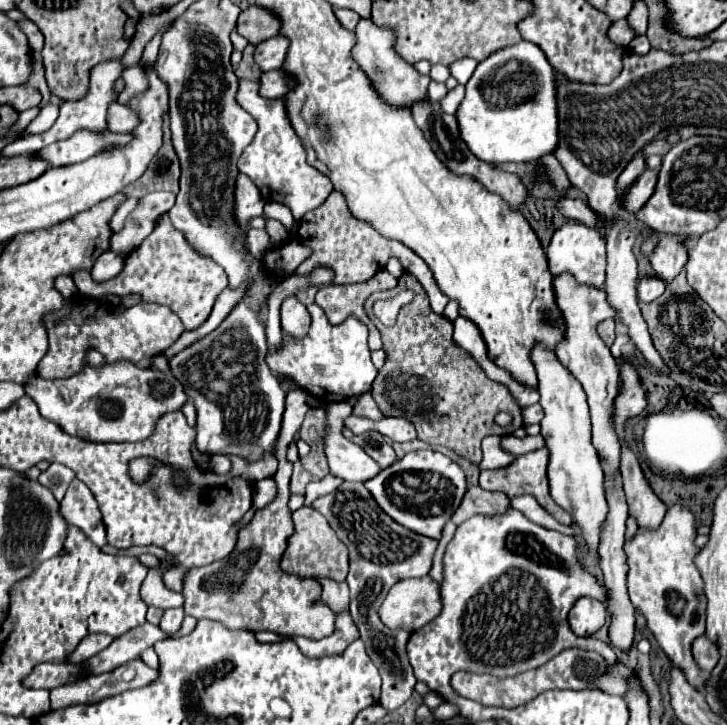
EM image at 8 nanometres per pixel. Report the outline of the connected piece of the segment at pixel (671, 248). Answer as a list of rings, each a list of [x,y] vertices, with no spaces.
[[[664,236],[650,256],[654,274],[658,278],[664,278],[666,284],[672,282],[680,274],[680,270],[686,266],[688,254],[684,246],[680,244],[684,238],[686,236]]]

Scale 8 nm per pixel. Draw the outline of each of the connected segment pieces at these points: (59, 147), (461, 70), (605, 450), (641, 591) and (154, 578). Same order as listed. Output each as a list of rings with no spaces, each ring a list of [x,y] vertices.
[[[80,130],[72,138],[56,142],[42,150],[42,156],[50,166],[68,166],[88,160],[106,146],[124,146],[130,140],[130,134],[114,134],[104,130],[104,134],[92,134],[92,130]]]
[[[462,58],[462,60],[456,60],[452,66],[448,66],[448,70],[450,70],[452,78],[456,78],[460,84],[466,84],[470,80],[470,76],[472,76],[476,66],[478,66],[476,60]]]
[[[560,274],[554,278],[554,292],[556,292],[556,304],[566,318],[566,338],[558,346],[556,354],[560,362],[570,370],[570,374],[582,384],[588,396],[588,406],[592,416],[592,440],[600,454],[604,474],[612,476],[620,472],[620,442],[612,422],[612,406],[620,384],[618,384],[618,368],[614,356],[610,354],[610,348],[598,338],[596,324],[614,316],[614,310],[606,302],[604,290],[580,286],[570,274]]]
[[[672,506],[666,512],[662,526],[654,532],[638,530],[632,542],[624,544],[628,558],[628,596],[636,610],[640,610],[654,634],[658,646],[668,654],[668,658],[680,666],[698,690],[704,688],[704,676],[694,664],[690,654],[690,644],[694,638],[704,634],[706,620],[706,598],[702,592],[702,578],[694,566],[694,556],[698,548],[694,546],[696,528],[694,514],[686,506]]]
[[[148,570],[144,587],[140,588],[140,596],[146,602],[146,606],[156,606],[156,608],[162,608],[162,610],[180,608],[184,604],[182,594],[172,592],[164,586],[160,570]]]

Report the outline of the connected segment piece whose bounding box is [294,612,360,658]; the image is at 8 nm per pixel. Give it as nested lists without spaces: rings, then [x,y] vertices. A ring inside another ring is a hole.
[[[342,612],[336,616],[336,630],[332,636],[322,638],[322,640],[308,640],[308,638],[294,638],[298,648],[312,658],[322,658],[322,656],[332,656],[332,654],[342,654],[354,640],[358,640],[358,628],[352,622],[348,612]]]

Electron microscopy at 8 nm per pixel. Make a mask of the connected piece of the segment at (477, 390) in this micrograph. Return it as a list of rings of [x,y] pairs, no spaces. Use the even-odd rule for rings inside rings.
[[[408,272],[400,276],[398,286],[388,290],[388,294],[398,294],[402,290],[412,290],[414,298],[412,302],[400,308],[394,326],[384,326],[372,314],[372,304],[378,300],[378,294],[382,292],[374,292],[364,302],[364,310],[368,318],[374,320],[376,328],[382,334],[384,352],[386,352],[386,362],[372,384],[372,396],[384,416],[408,418],[418,430],[418,440],[426,444],[444,446],[456,452],[460,458],[466,458],[472,464],[480,464],[482,438],[488,434],[506,436],[512,434],[516,428],[520,428],[522,426],[520,406],[510,396],[506,386],[486,378],[486,374],[472,360],[472,356],[462,352],[462,348],[454,344],[452,322],[432,312],[424,288]],[[422,396],[430,396],[426,400],[432,400],[434,406],[430,412],[426,410],[426,406],[422,406]],[[498,412],[508,412],[512,416],[512,424],[498,426],[494,422]]]

